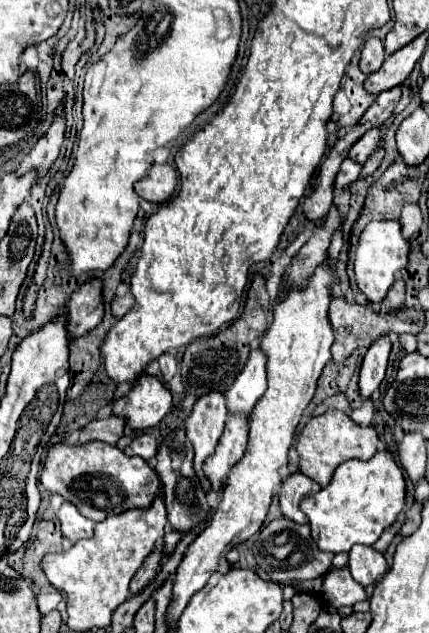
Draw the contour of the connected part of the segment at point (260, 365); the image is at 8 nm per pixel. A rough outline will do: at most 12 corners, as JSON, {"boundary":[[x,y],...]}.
{"boundary":[[260,347],[226,393],[230,411],[252,413],[266,391],[266,359]]}

